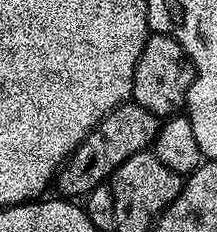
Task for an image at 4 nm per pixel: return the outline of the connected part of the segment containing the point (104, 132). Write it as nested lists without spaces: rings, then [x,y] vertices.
[[[135,102],[119,104],[109,116],[98,122],[96,129],[64,161],[54,180],[54,188],[60,191],[57,193],[64,198],[87,197],[90,189],[105,183],[117,166],[126,162],[126,158],[151,149],[160,126],[161,121],[154,114],[150,114],[150,110]]]

